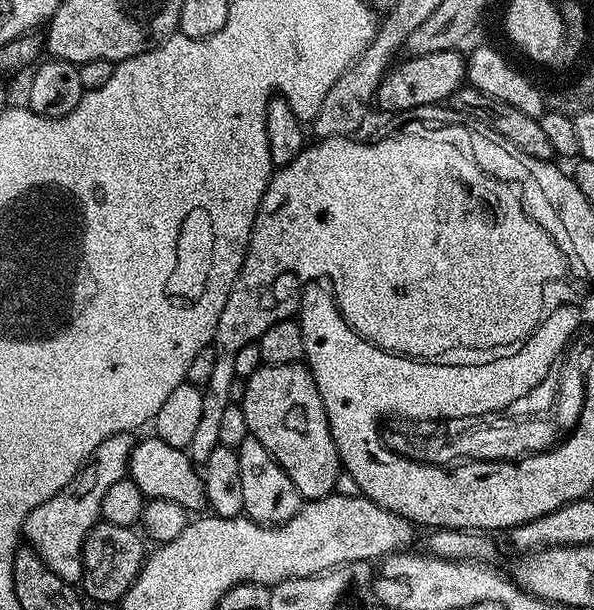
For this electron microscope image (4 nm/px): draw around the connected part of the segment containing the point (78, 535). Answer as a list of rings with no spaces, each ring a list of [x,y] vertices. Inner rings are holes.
[[[132,434],[107,437],[86,459],[85,464],[43,505],[27,513],[23,528],[23,539],[47,565],[51,573],[70,585],[80,584],[83,573],[83,545],[93,526],[101,519],[103,497],[115,481],[126,478],[129,458],[135,446]]]

